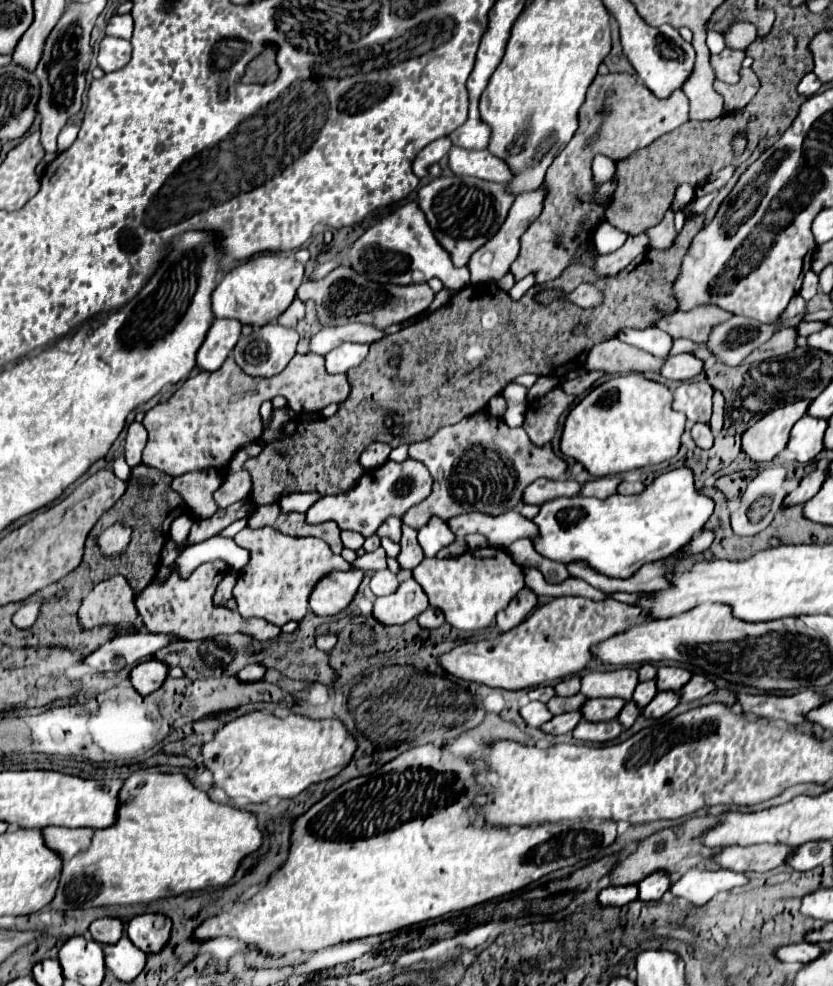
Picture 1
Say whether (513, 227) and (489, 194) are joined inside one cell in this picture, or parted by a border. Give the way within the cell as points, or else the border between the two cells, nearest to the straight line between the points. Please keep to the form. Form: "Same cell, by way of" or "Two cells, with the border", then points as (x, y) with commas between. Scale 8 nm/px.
Two cells, with the border (480, 249), (498, 233), (501, 225), (503, 225), (508, 217), (509, 209), (513, 205), (516, 196)

